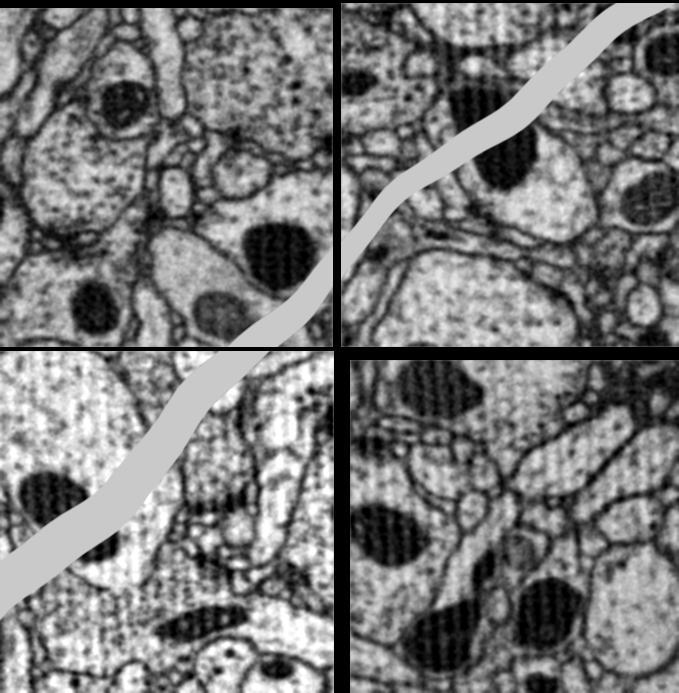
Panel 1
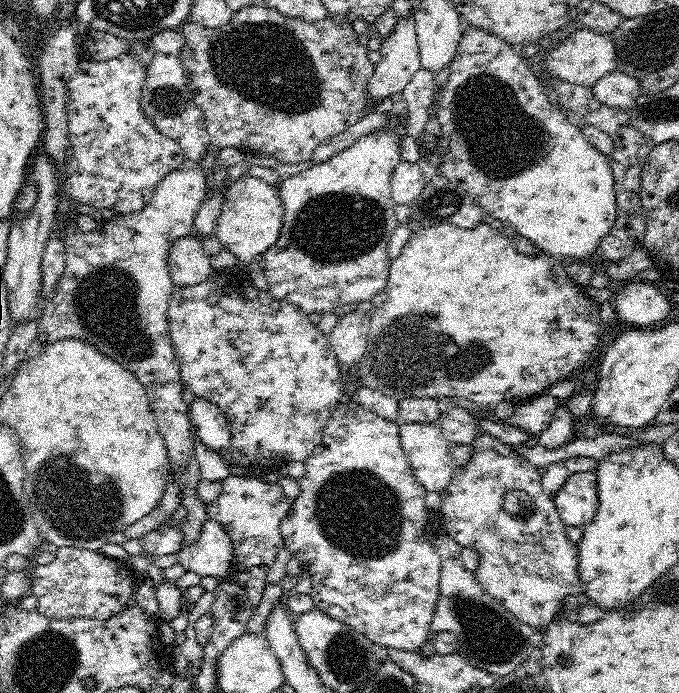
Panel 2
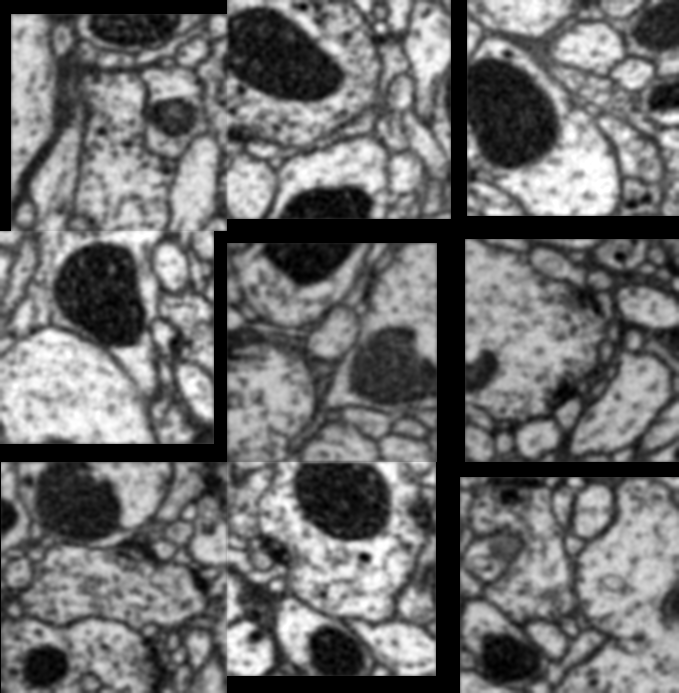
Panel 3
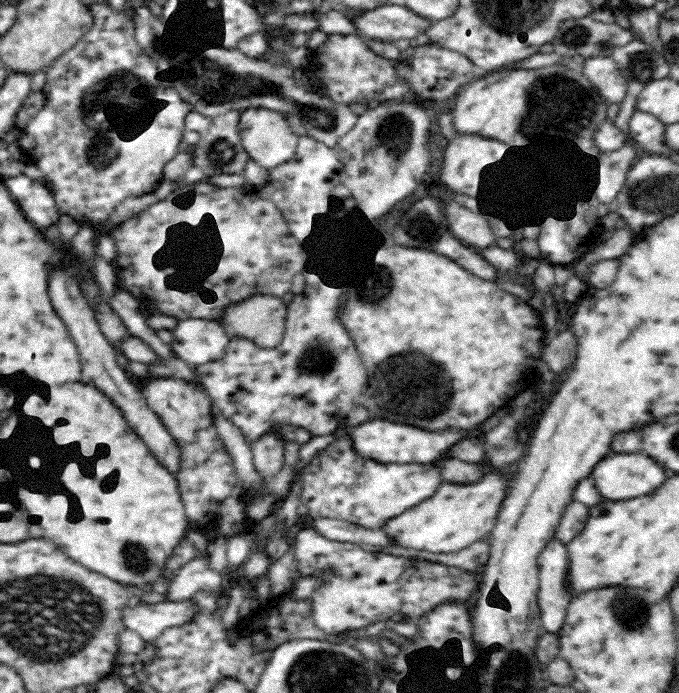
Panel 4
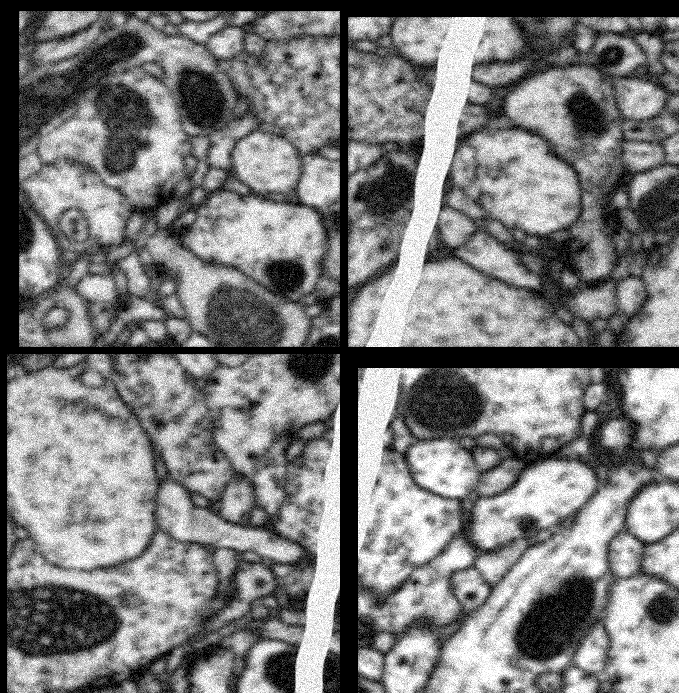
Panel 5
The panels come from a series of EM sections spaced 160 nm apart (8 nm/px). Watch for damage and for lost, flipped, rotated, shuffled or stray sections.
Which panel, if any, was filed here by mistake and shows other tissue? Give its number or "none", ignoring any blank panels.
none

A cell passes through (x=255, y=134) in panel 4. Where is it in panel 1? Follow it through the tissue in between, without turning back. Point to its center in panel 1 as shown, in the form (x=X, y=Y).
(x=239, y=174)

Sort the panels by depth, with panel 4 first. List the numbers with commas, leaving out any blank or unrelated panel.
4, 5, 1, 3, 2

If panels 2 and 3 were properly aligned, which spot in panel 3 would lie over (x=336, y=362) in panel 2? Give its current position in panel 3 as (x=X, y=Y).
(x=320, y=374)

